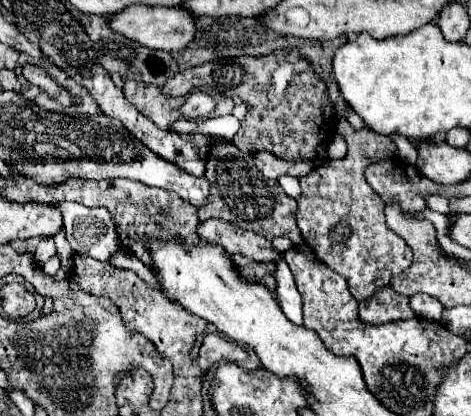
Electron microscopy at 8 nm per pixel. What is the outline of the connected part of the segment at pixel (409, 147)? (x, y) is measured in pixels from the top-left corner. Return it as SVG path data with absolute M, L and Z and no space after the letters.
M394 134L394 136L390 136L392 140L394 140L394 144L400 148L398 150L398 156L404 160L404 162L408 162L408 164L416 164L416 160L418 160L418 150L414 148L414 144L408 140L408 138L404 138L404 136L398 136L398 134Z

